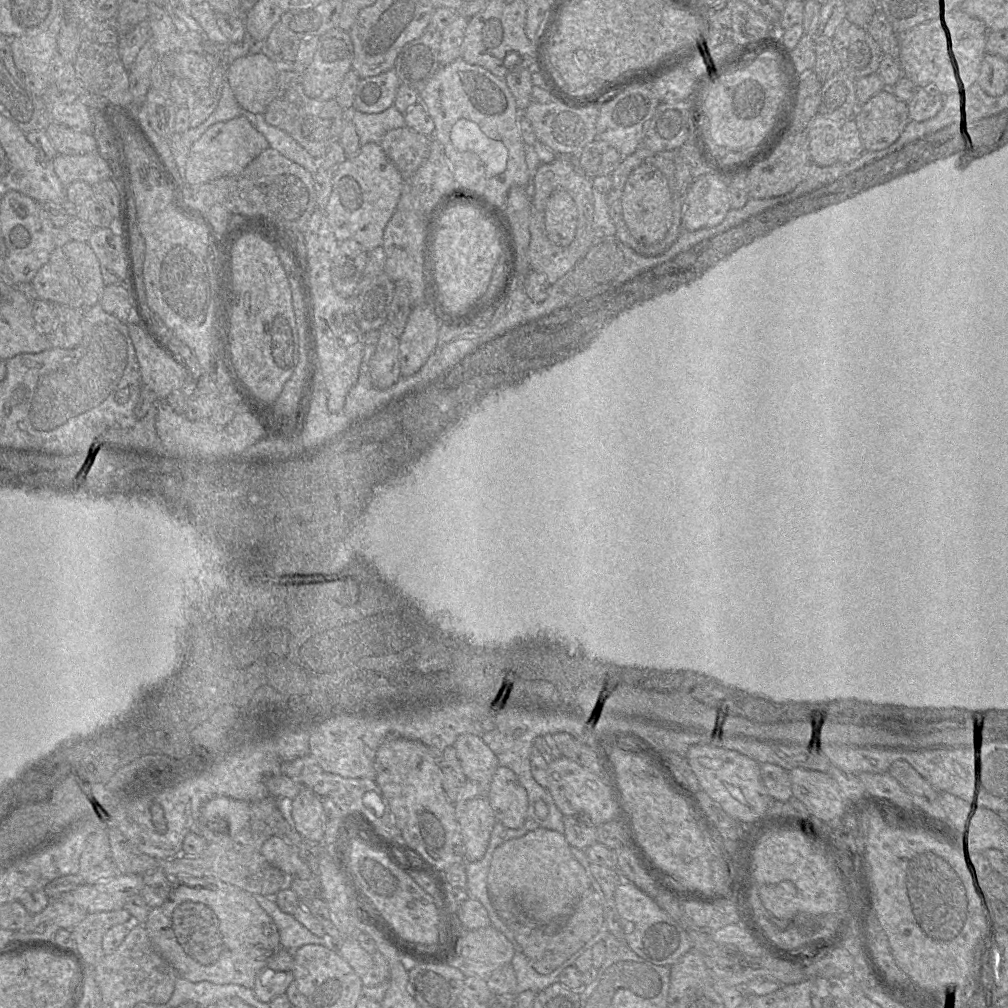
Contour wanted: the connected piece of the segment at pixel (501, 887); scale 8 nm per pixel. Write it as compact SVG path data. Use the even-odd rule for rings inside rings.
M542 828L530 831L523 837L511 839L494 851L487 884L497 912L498 903L517 903L518 908L525 912L525 917L537 923L549 922L555 917L570 917L582 895L592 887L584 867L573 856L565 835Z

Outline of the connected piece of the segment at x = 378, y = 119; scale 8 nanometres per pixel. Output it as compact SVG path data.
M392 105L380 113L367 114L357 110L345 110L359 137L360 145L370 142L380 144L382 137L390 130L405 126L404 114Z

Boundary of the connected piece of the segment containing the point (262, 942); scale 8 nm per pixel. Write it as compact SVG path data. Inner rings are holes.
M176 876L172 878L172 887L167 899L162 905L151 908L151 911L144 923L144 927L155 951L172 967L174 967L179 972L180 976L192 982L210 981L216 984L239 984L248 988L253 988L258 973L282 948L278 929L272 918L259 905L256 896L216 877Z

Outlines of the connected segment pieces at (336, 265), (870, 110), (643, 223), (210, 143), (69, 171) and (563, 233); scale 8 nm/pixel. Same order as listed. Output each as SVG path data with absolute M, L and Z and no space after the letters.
M355 240L340 242L331 266L331 281L335 290L351 298L367 263L367 251Z
M889 88L880 91L865 104L859 105L853 118L857 122L866 151L883 150L895 143L910 121L907 102L899 100Z
M641 165L627 178L622 195L622 214L631 236L640 244L652 245L667 234L672 221L672 198L663 174L652 165Z
M243 115L215 123L191 146L185 165L185 183L200 185L220 177L236 176L267 148L265 136Z
M98 151L79 155L58 154L53 159L54 170L61 183L67 187L76 180L94 185L113 178L113 170Z
M555 190L544 209L548 239L558 246L569 245L576 234L578 213L575 202L565 190Z

